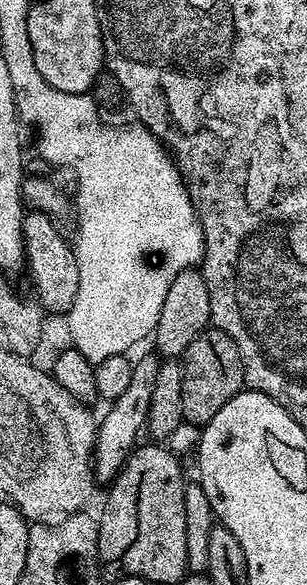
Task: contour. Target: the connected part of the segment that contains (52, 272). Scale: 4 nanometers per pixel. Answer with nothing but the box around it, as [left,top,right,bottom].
[23,211,79,314]

